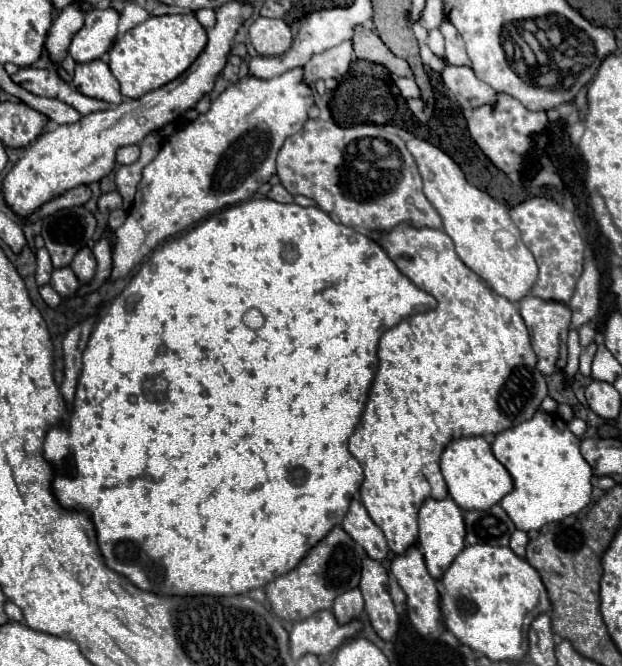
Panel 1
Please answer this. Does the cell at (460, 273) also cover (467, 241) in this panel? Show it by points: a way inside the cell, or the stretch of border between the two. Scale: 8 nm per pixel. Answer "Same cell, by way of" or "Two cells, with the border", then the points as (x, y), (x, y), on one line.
Two cells, with the border (442, 230), (445, 230), (445, 233), (453, 239), (455, 251), (461, 258), (461, 261), (471, 271), (477, 273), (483, 281), (487, 282)

